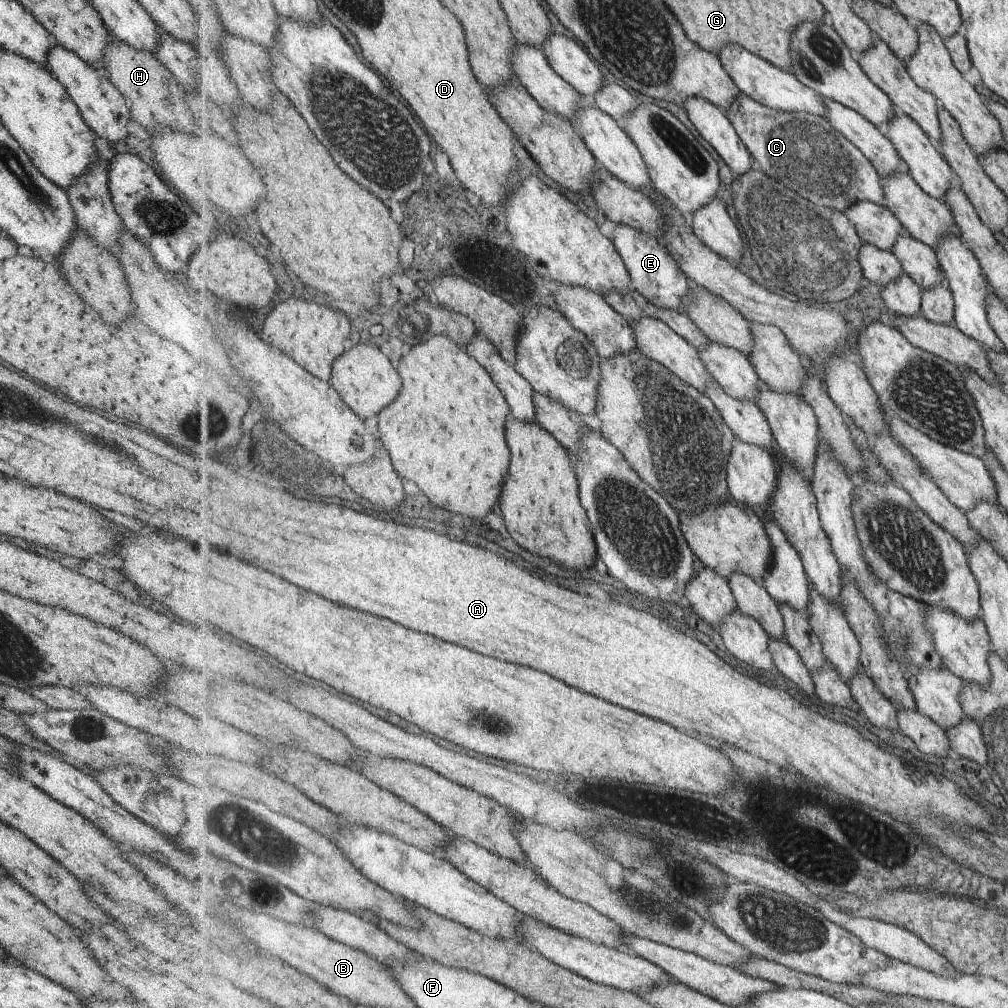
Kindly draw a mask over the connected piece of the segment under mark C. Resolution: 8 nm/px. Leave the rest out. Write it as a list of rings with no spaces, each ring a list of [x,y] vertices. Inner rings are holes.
[[[743,92],[725,113],[747,142],[760,168],[816,205],[830,206],[841,212],[857,201],[886,206],[882,177],[874,163],[825,117],[778,111]]]

